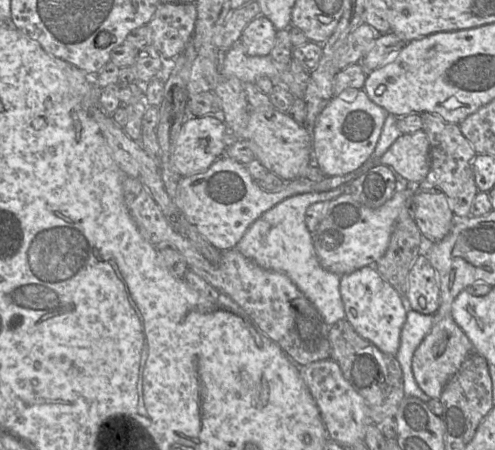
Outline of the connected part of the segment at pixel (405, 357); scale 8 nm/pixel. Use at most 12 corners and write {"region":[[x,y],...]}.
{"region":[[408,310],[396,358],[405,397],[431,398],[412,371],[415,350],[434,325],[434,315]]}

